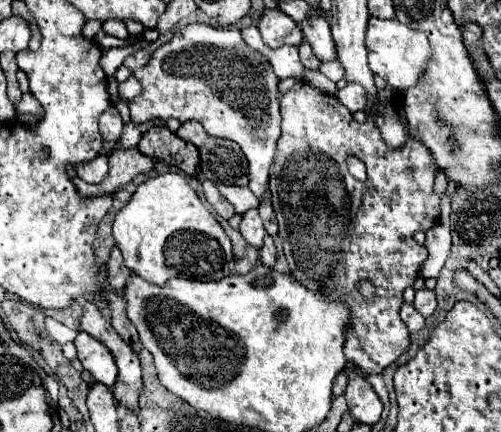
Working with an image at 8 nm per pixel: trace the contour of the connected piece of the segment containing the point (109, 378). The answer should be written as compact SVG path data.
M84 331L78 333L78 337L74 339L74 345L78 349L78 359L82 361L84 369L90 371L96 381L106 383L108 387L114 387L118 367L110 351L102 343L98 343L98 339L94 339L92 335L86 335Z

